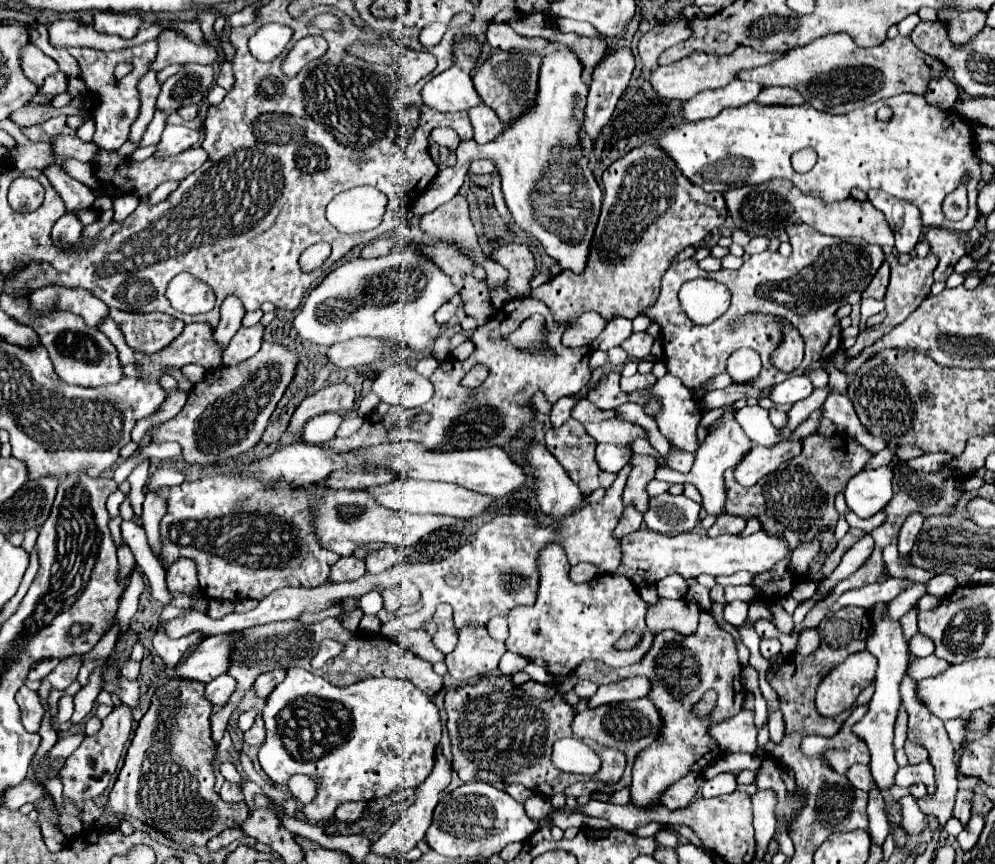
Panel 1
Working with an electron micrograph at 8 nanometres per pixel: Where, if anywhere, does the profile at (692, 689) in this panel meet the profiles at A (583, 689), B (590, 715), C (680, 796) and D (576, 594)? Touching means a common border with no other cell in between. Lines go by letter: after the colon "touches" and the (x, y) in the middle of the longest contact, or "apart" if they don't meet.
A: touches (590, 680)
B: touches (652, 742)
C: touches (674, 782)
D: touches (617, 667)

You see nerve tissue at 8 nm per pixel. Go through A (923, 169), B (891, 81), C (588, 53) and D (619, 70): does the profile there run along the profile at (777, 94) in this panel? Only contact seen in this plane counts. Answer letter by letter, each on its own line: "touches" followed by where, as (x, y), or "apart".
A: touches (778, 105)
B: touches (790, 87)
C: apart
D: apart

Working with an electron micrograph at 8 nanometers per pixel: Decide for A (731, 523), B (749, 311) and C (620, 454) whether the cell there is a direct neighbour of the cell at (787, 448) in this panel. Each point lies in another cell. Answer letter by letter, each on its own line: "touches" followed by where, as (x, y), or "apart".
A: apart
B: apart
C: apart

